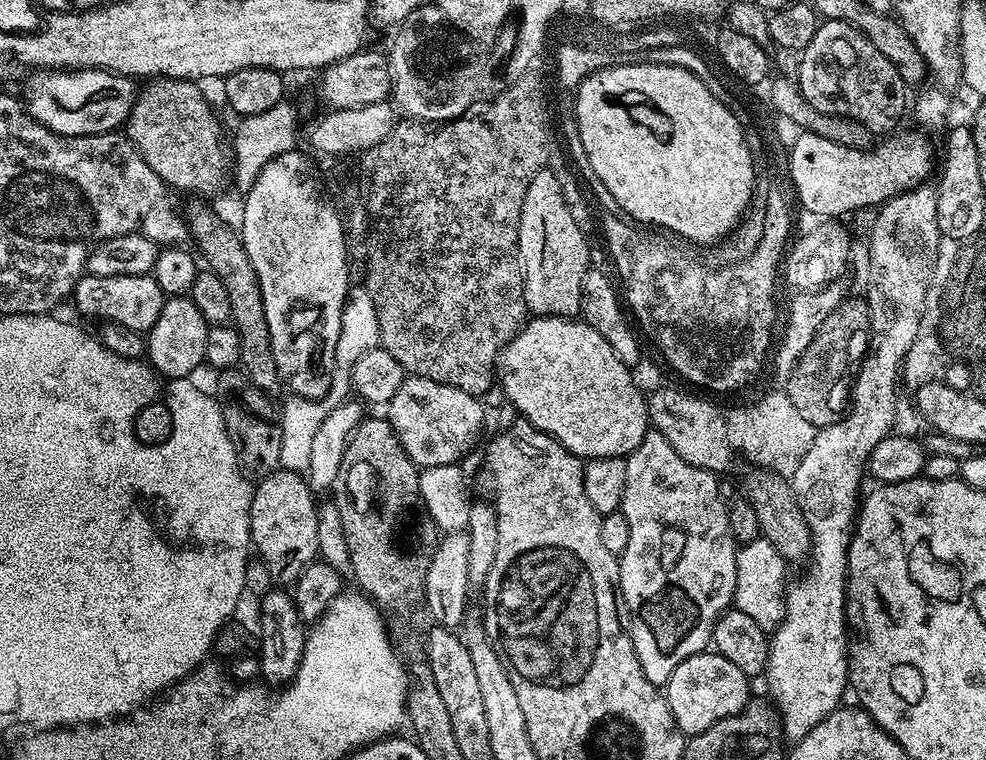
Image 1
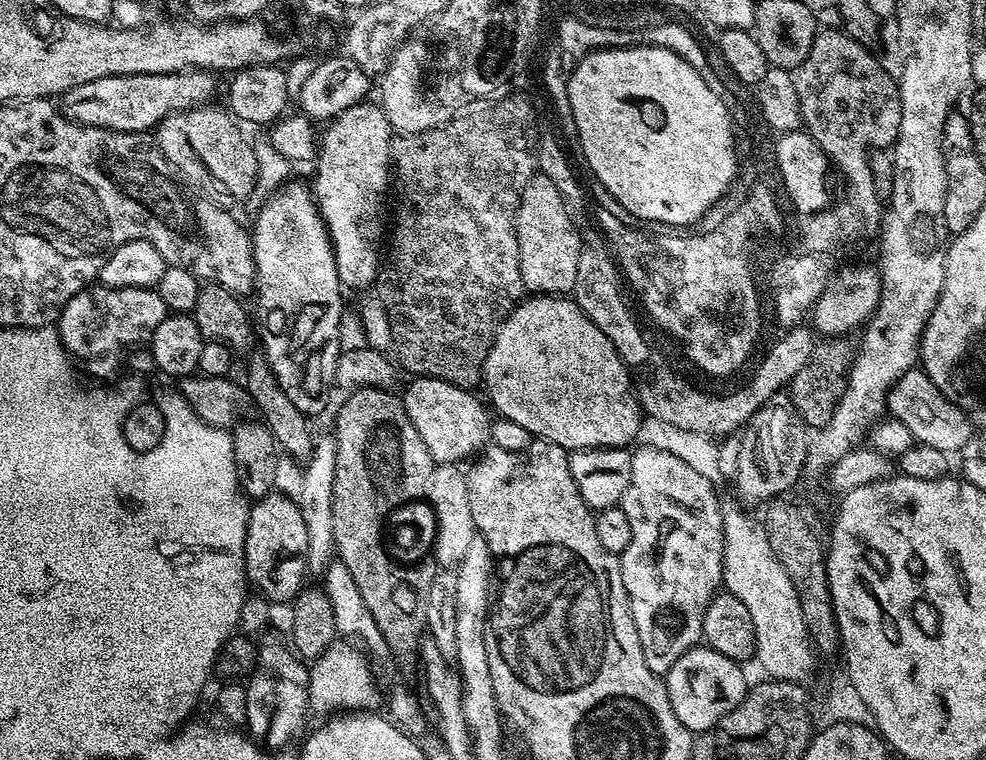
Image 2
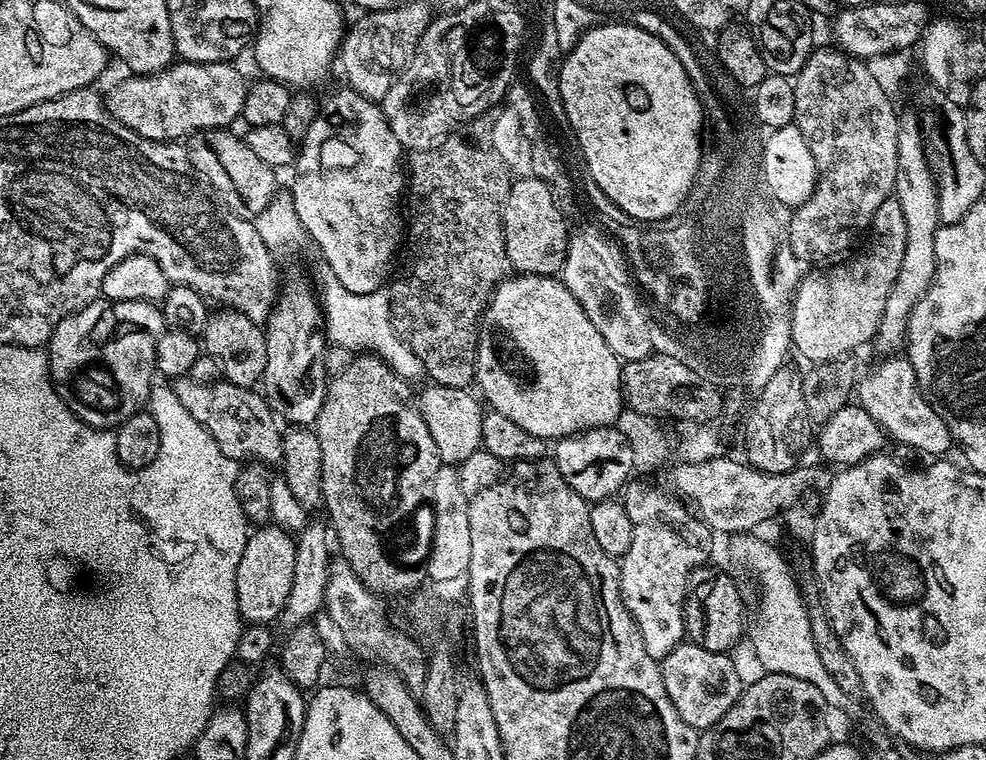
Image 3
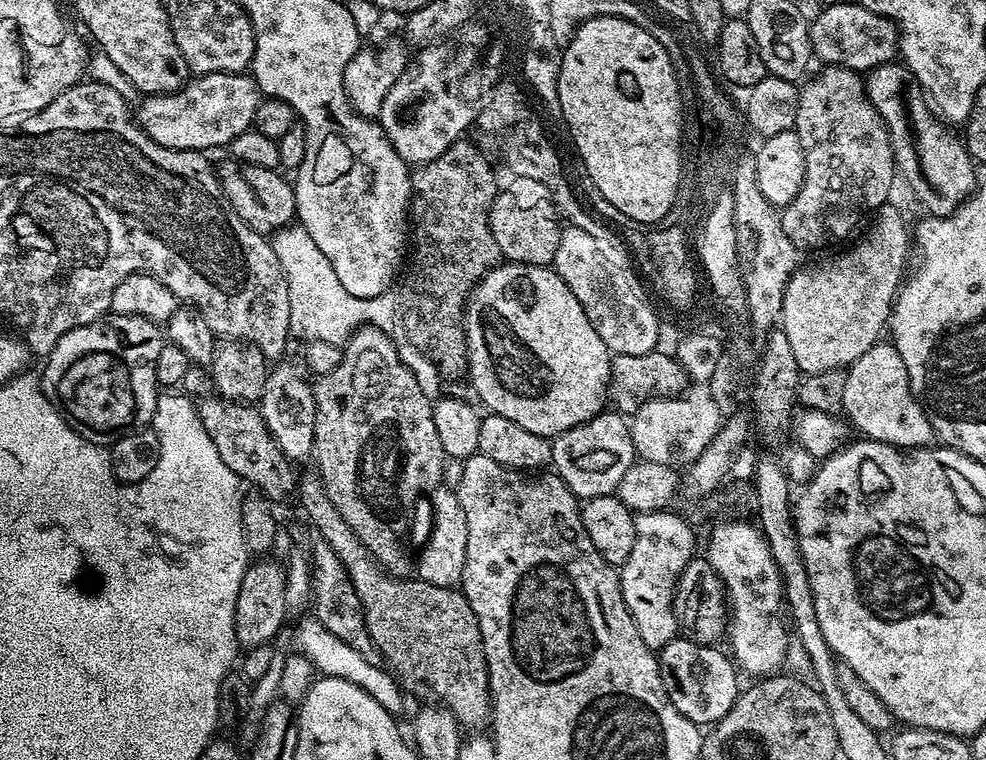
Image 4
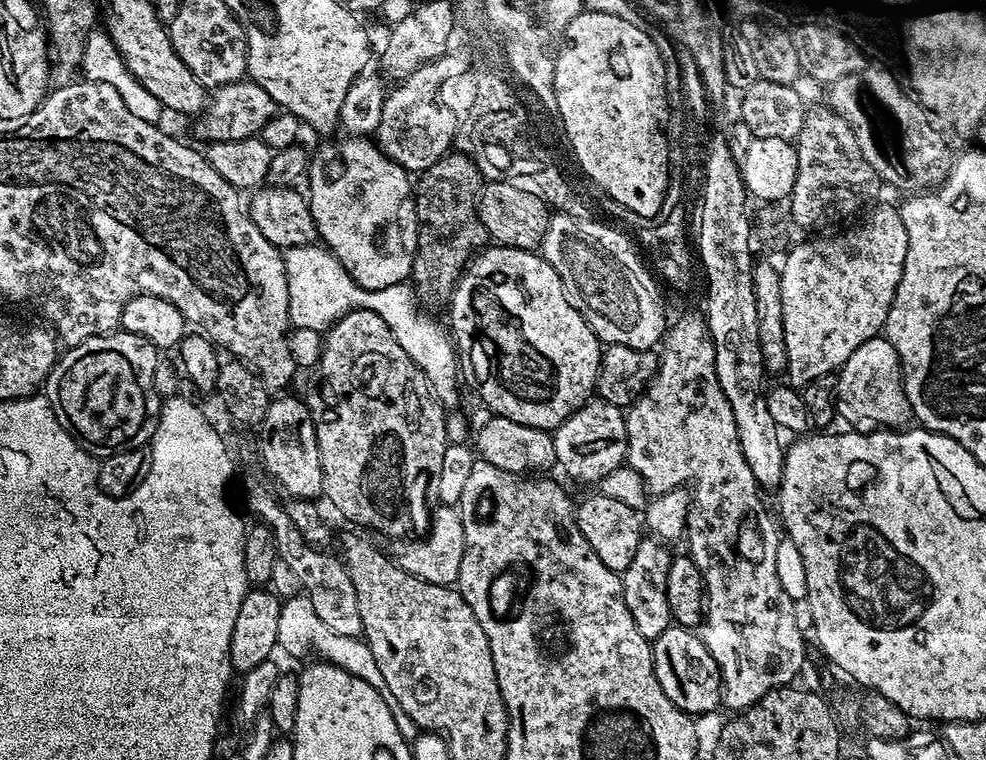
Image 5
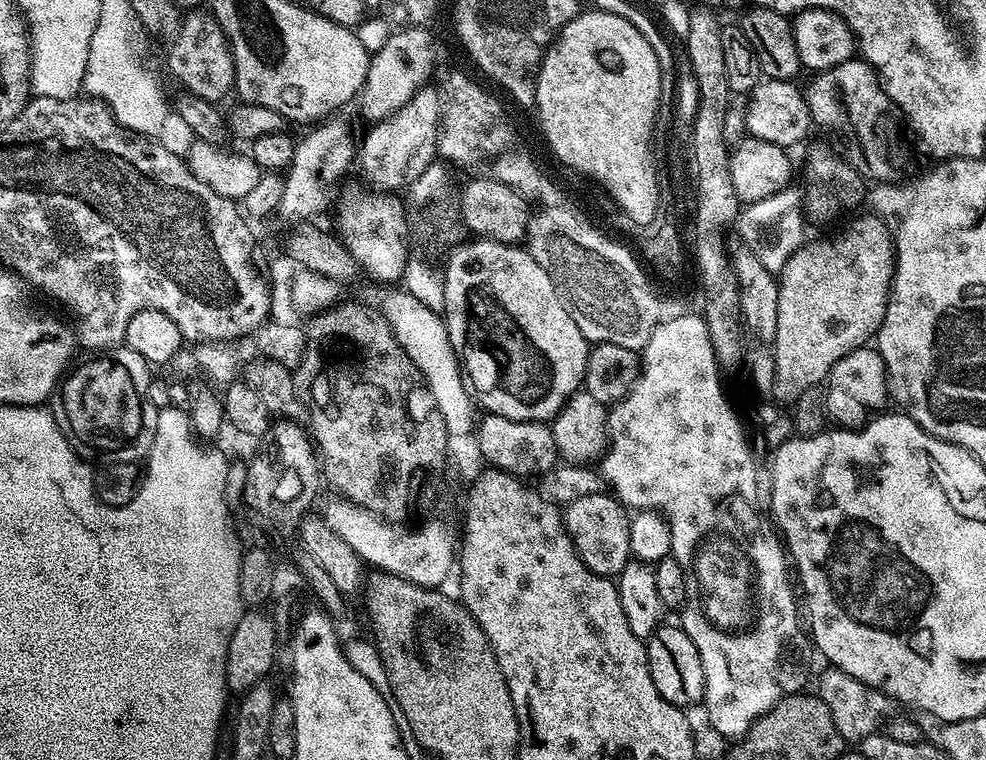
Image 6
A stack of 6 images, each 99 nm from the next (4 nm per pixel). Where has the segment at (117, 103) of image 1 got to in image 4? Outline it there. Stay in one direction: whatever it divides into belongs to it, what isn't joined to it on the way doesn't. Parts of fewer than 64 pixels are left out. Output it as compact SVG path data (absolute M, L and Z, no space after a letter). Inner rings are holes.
M242 72L197 75L177 92L164 92L161 96L145 95L141 99L144 101L134 108L134 119L150 139L162 146L176 148L180 152L203 153L208 150L204 148L223 149L234 138L238 138L238 134L249 131L253 127L261 99L262 93L251 75Z

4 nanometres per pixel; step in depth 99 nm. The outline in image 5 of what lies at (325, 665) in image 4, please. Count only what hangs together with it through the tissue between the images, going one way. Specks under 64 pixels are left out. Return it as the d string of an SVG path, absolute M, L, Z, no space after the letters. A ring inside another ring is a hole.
M304 592L293 593L281 603L277 647L294 658L302 658L309 652L314 652L320 655L317 657L320 657L325 663L334 664L352 676L362 678L364 682L377 690L379 696L386 702L386 706L390 707L390 712L394 715L394 722L404 720L406 712L399 705L398 698L390 694L390 686L386 684L386 678L383 677L382 670L379 670L377 660L368 644L359 637L343 636L330 630L318 618L314 608L312 608L310 598Z

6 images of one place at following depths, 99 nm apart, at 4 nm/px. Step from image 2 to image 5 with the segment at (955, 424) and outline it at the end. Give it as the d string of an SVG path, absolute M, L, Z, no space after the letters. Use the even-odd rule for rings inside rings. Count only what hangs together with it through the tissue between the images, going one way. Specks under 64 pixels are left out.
M872 337L854 350L838 370L837 378L836 397L842 416L886 430L900 430L913 421L912 407L904 392L900 359L887 337Z

